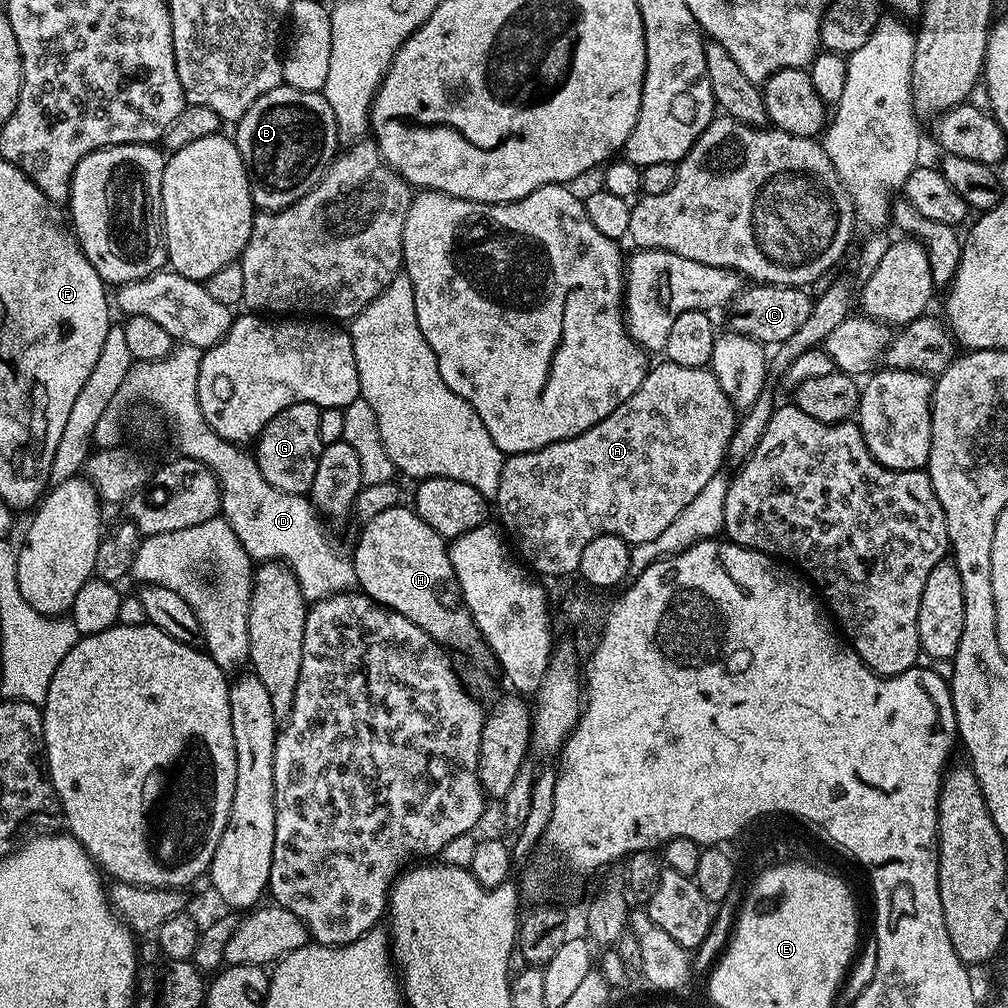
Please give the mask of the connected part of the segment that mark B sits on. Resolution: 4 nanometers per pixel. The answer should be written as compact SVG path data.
M283 83L279 88L262 94L262 98L258 98L258 102L254 102L250 110L246 110L246 114L235 128L236 149L242 154L248 171L248 183L252 186L252 203L257 209L266 212L288 208L294 202L298 202L298 198L310 194L310 190L318 186L318 182L338 155L334 110L330 110L330 102L326 102L323 92L294 90Z

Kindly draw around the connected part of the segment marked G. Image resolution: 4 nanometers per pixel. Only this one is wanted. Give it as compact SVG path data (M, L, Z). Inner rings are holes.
M299 400L296 404L286 406L260 431L254 441L254 455L258 470L270 486L286 494L302 496L311 493L314 473L318 471L318 458L325 444L318 435L318 414L321 405L310 400Z

